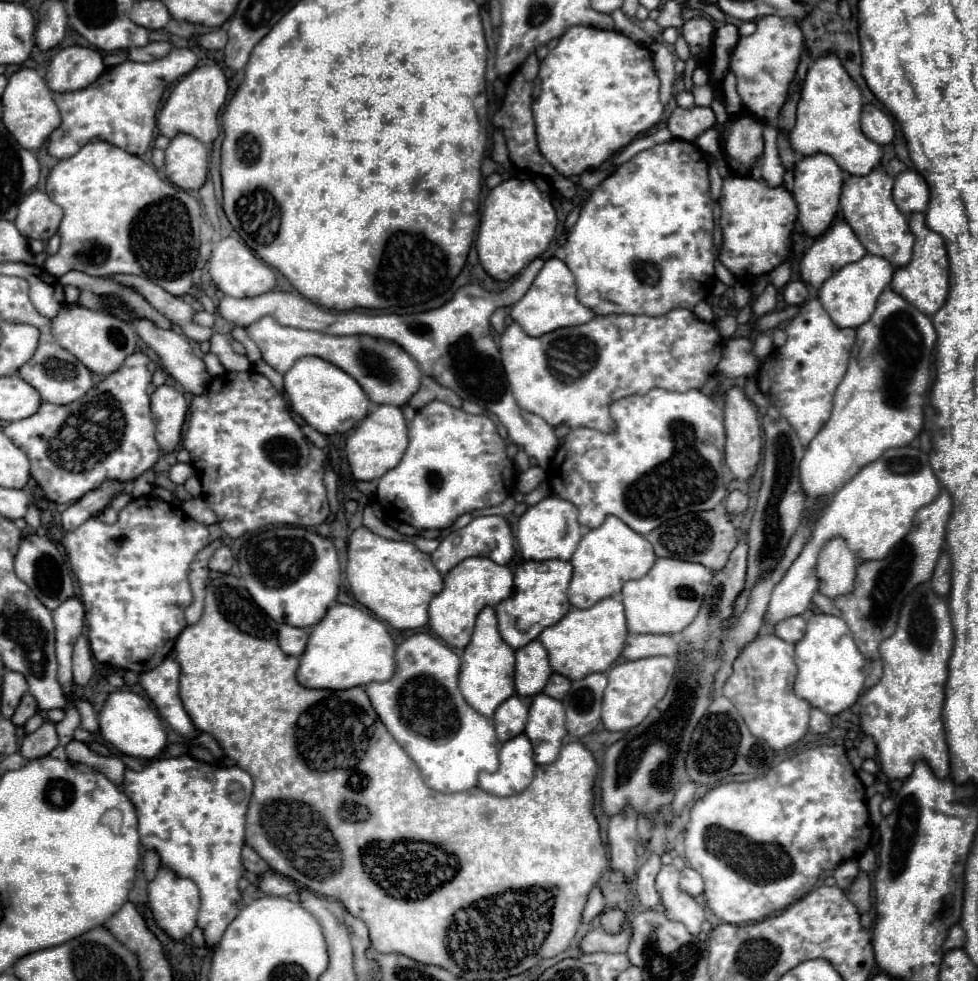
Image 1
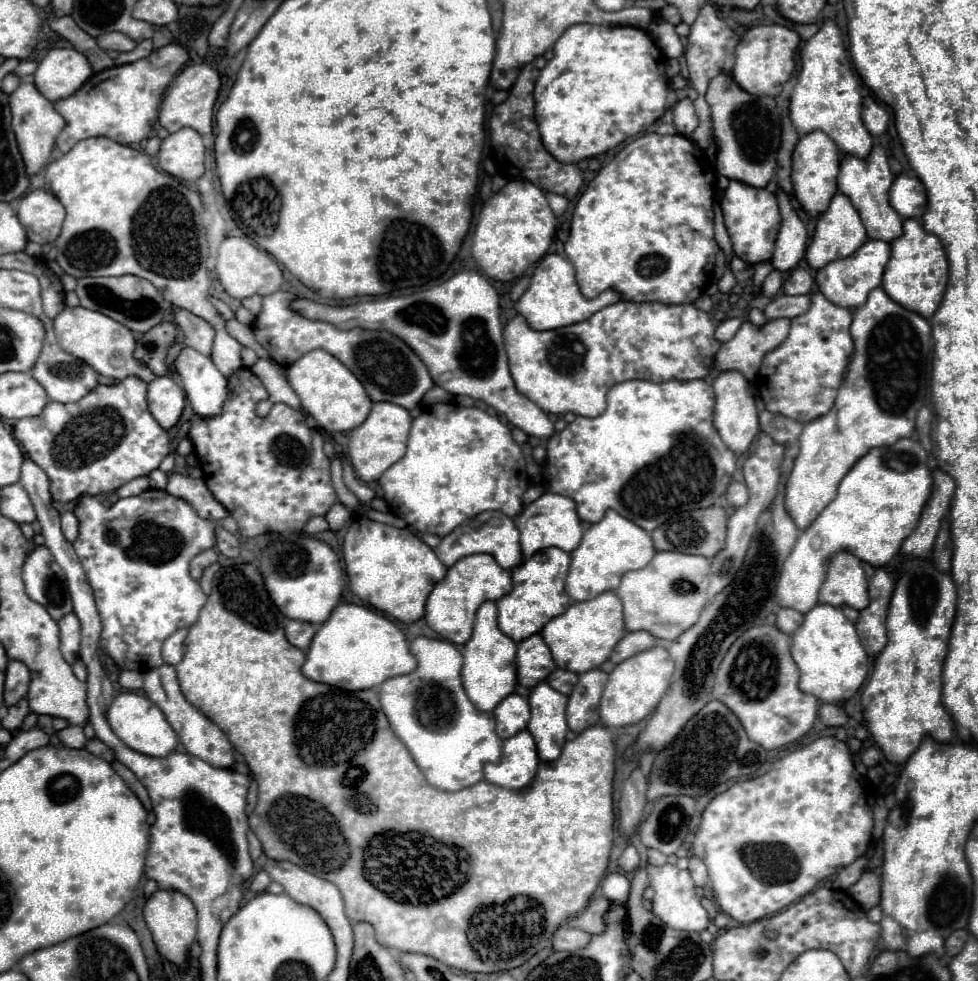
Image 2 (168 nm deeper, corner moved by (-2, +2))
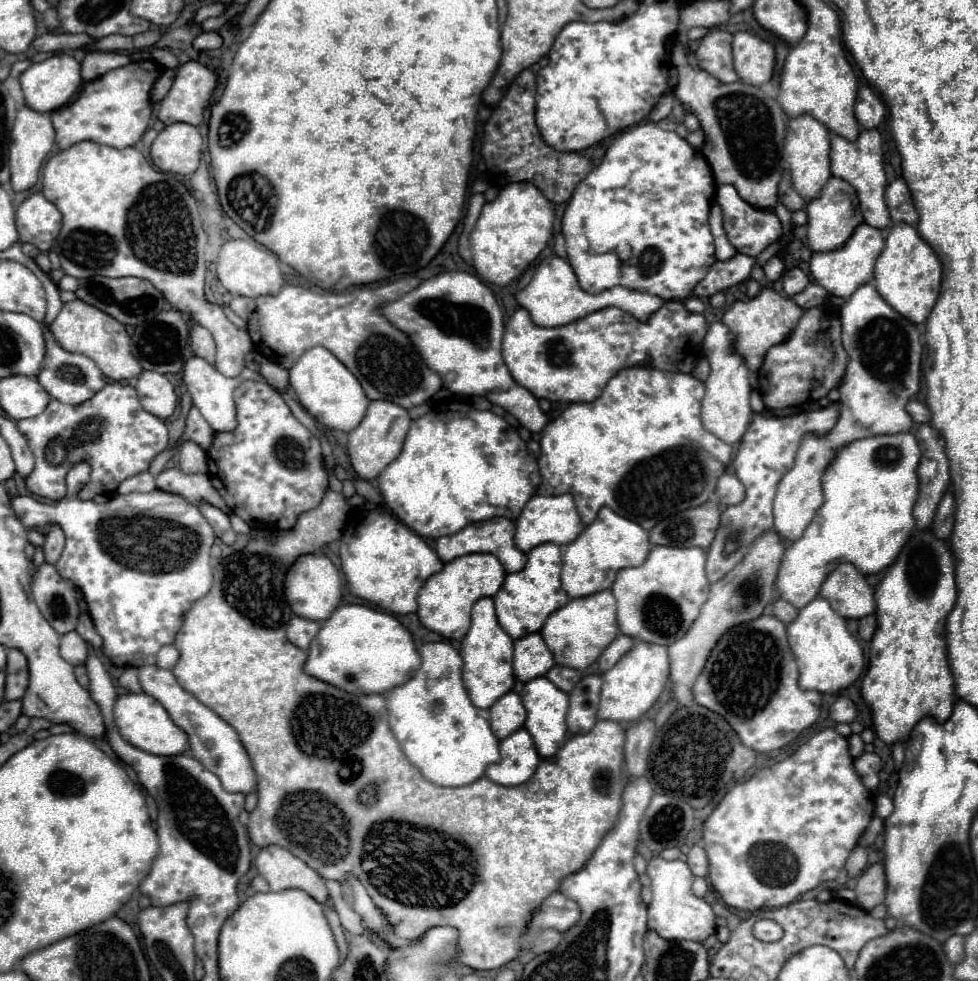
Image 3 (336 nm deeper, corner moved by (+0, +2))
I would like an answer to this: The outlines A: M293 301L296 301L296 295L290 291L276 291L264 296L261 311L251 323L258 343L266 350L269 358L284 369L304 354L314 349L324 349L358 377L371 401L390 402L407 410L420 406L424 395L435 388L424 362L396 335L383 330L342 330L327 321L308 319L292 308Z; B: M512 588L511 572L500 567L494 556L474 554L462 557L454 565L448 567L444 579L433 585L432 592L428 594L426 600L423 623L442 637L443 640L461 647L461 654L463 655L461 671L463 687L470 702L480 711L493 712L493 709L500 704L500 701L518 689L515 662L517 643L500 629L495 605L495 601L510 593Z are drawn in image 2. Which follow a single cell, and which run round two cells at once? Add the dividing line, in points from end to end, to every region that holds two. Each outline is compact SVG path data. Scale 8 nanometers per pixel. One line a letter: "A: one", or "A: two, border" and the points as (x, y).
A: one
B: two, border (494, 602), (486, 600), (475, 611), (472, 632), (461, 647)

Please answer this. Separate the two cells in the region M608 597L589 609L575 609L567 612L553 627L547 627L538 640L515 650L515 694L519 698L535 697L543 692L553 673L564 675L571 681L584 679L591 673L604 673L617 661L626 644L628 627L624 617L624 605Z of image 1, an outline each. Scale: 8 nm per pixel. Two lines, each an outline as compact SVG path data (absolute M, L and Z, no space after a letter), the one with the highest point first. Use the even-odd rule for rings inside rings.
M614 598L602 599L589 609L571 608L559 623L542 631L538 640L548 652L553 673L564 675L571 681L580 680L591 673L608 671L610 665L622 656L628 627L624 617L624 605Z
M540 640L515 650L515 694L519 698L535 697L543 692L553 675L548 652Z

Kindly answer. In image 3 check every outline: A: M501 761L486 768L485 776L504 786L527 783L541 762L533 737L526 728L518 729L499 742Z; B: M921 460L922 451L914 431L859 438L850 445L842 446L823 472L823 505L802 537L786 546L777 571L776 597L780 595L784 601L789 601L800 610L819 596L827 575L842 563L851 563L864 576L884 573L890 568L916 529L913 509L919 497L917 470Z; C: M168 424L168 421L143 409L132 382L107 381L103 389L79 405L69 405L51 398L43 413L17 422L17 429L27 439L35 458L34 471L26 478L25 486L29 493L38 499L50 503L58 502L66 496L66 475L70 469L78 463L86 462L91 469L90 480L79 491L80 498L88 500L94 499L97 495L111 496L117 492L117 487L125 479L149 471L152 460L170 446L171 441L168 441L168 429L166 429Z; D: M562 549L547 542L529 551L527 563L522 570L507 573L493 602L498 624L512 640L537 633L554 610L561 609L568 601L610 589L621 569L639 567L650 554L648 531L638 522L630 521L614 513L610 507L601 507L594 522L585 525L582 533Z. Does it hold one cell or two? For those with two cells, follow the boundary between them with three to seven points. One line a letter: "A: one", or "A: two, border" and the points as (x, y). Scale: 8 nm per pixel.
A: one
B: one
C: one
D: two, border (562, 567), (560, 583), (569, 598)

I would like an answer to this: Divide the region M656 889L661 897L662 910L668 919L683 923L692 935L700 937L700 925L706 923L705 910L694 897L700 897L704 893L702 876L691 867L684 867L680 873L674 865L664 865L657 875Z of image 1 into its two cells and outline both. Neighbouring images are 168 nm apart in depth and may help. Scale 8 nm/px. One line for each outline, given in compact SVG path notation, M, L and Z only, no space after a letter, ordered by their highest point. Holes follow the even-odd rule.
M664 865L660 868L656 878L656 889L661 897L662 910L668 919L677 920L679 923L683 923L688 928L688 931L692 935L700 937L700 925L705 925L705 910L695 898L691 898L691 895L685 894L679 887L680 871L674 867L674 865Z
M691 867L682 869L682 873L679 876L679 887L685 894L691 895L691 898L700 897L704 893L702 876Z

